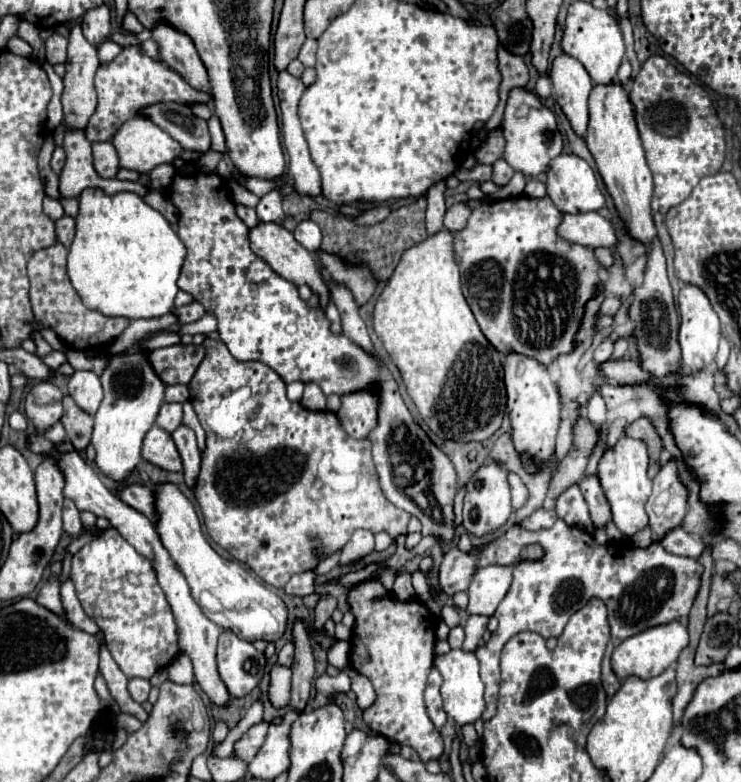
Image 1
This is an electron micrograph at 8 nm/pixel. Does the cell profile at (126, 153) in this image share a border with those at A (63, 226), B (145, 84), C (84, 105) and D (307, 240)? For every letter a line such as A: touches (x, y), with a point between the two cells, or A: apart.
A: apart
B: touches (122, 125)
C: apart
D: apart

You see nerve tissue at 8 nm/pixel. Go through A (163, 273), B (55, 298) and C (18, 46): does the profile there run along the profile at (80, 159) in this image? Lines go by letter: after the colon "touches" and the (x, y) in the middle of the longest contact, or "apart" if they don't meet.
A: touches (110, 194)
B: apart
C: apart

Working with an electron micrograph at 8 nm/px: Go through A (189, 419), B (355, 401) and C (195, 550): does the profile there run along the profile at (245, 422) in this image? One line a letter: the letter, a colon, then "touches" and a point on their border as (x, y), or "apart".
A: touches (200, 423)
B: touches (346, 431)
C: touches (252, 572)

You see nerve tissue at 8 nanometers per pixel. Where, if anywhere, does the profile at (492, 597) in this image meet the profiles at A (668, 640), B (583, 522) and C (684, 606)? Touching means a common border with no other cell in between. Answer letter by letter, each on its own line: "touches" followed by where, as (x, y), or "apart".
A: apart
B: apart
C: touches (510, 583)

